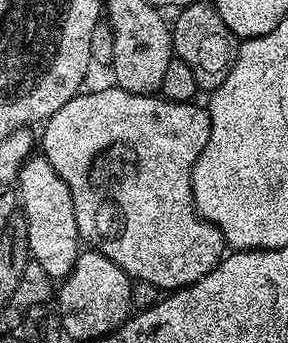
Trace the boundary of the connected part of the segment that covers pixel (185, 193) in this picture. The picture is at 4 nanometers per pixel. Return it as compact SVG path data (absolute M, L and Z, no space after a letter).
M109 85L101 91L75 95L43 124L42 153L54 165L74 197L78 233L89 248L100 251L133 281L141 279L171 293L194 285L220 264L226 254L222 233L200 218L194 205L192 174L206 141L210 141L207 106L199 102L172 103L155 94L135 95Z

